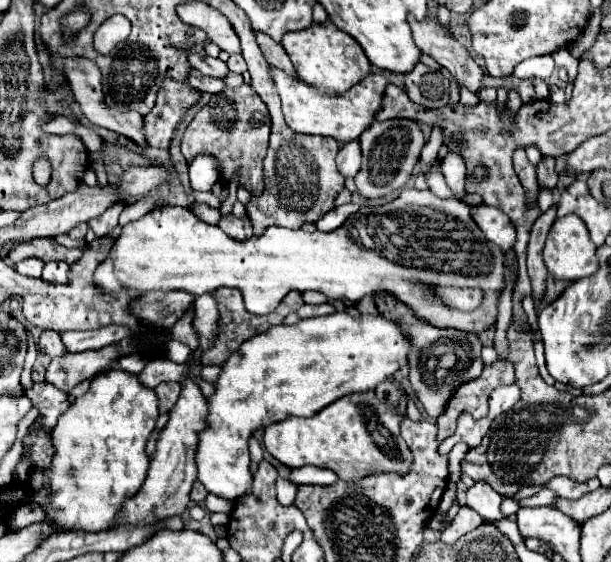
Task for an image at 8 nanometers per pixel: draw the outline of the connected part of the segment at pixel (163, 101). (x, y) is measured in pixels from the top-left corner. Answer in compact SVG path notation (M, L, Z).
M162 77L162 87L156 93L156 105L152 113L144 117L144 135L148 145L168 149L178 121L184 113L200 101L200 91L194 91L188 83Z

